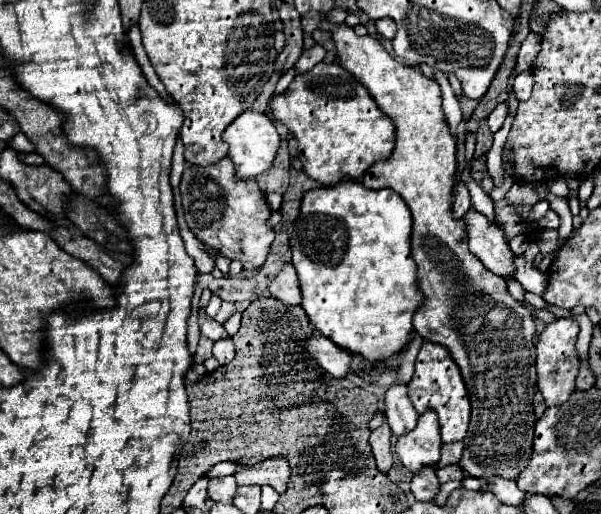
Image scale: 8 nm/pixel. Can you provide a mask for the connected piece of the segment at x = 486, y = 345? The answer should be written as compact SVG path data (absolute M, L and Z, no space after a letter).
M330 22L320 24L322 30L332 32L332 40L338 50L340 64L360 80L372 98L378 102L380 110L386 112L396 124L396 146L388 160L376 162L362 178L362 184L380 190L390 188L404 198L414 218L414 234L412 234L412 250L414 262L418 266L418 284L424 294L424 306L414 316L414 330L428 342L442 344L452 360L458 364L460 374L464 378L470 402L472 402L472 418L468 426L468 434L464 438L464 454L458 466L474 478L490 480L494 476L518 480L520 472L528 466L532 458L532 440L534 440L534 392L536 392L536 346L534 334L536 324L534 316L508 294L506 282L492 274L484 264L468 250L466 240L466 222L452 216L452 198L456 186L456 138L450 134L446 116L442 112L440 86L426 78L418 68L408 66L404 62L394 60L384 46L372 36L358 36L348 26L334 26Z

